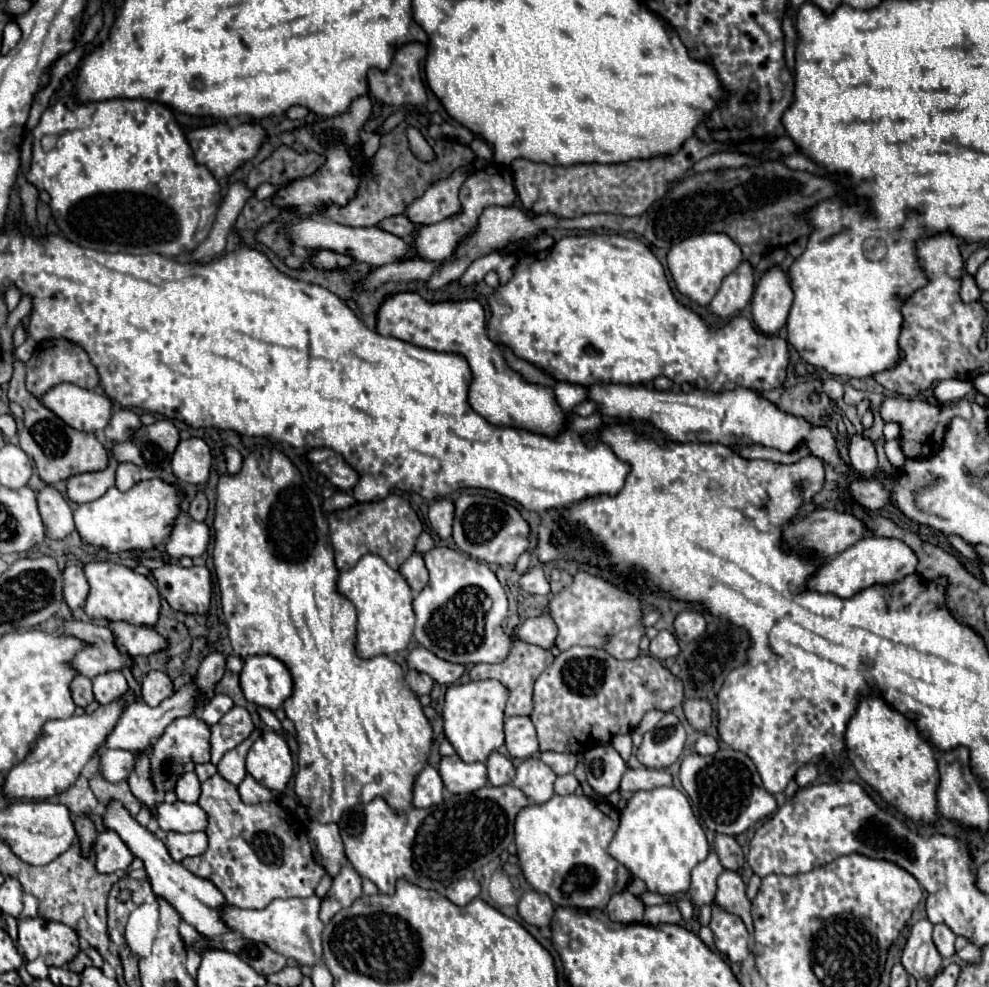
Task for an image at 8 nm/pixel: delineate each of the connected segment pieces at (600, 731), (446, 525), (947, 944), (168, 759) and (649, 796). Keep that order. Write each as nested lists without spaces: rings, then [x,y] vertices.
[[[572,646],[568,648],[566,652],[560,652],[554,660],[554,664],[550,668],[546,668],[540,678],[536,680],[536,686],[534,686],[534,710],[530,714],[530,720],[534,722],[536,730],[538,730],[538,742],[540,742],[540,752],[546,752],[546,750],[552,750],[552,752],[564,752],[564,754],[582,754],[586,750],[592,750],[596,746],[606,746],[612,742],[612,738],[616,734],[630,734],[636,730],[636,726],[640,724],[640,720],[644,718],[644,714],[648,710],[662,710],[662,712],[670,712],[672,708],[680,706],[684,700],[684,694],[682,694],[682,680],[676,678],[668,668],[664,668],[656,658],[652,656],[638,656],[634,660],[616,660],[612,658],[606,650],[600,650],[600,648],[590,648],[590,646]]]
[[[448,498],[436,500],[430,506],[428,520],[430,520],[432,530],[438,534],[440,540],[446,540],[452,534],[452,518],[454,518],[454,504],[452,504],[452,500],[448,500]]]
[[[934,924],[932,936],[934,936],[934,944],[936,944],[936,948],[938,948],[938,952],[940,952],[942,958],[954,956],[954,952],[956,952],[956,948],[954,948],[956,934],[952,934],[952,930],[950,930],[948,926],[944,926],[944,924]]]
[[[198,716],[176,718],[158,738],[158,742],[152,750],[152,756],[150,756],[150,768],[152,768],[152,778],[156,784],[156,790],[158,792],[170,790],[170,780],[184,774],[184,766],[188,762],[194,762],[194,764],[210,762],[210,726]]]
[[[662,786],[632,794],[620,814],[620,828],[612,838],[608,852],[622,862],[632,876],[640,878],[648,892],[666,896],[688,892],[690,872],[708,856],[710,846],[702,826],[694,818],[688,798],[674,786]]]

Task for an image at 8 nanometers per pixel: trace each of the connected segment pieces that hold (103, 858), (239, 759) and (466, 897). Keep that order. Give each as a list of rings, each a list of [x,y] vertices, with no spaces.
[[[104,830],[98,834],[98,840],[94,844],[94,852],[98,854],[96,870],[102,874],[124,872],[130,868],[132,852],[124,844],[124,840],[112,830]]]
[[[254,732],[250,738],[246,738],[246,740],[244,740],[240,746],[236,746],[234,750],[226,752],[224,758],[218,762],[218,774],[220,774],[222,778],[226,778],[230,784],[238,786],[238,784],[244,780],[244,776],[246,776],[246,766],[244,766],[244,762],[246,762],[246,752],[248,752],[248,748],[254,744],[256,738],[258,738],[258,732]]]
[[[458,880],[446,888],[446,898],[454,902],[456,906],[466,906],[480,894],[480,882],[478,880]]]

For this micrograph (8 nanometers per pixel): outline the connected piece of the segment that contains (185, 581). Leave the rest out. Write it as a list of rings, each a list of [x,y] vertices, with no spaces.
[[[166,564],[164,568],[154,570],[154,578],[160,594],[174,610],[184,614],[208,614],[212,584],[206,566],[184,568],[178,564]]]

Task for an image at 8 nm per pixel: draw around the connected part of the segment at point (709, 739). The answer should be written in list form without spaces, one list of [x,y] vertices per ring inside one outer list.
[[[702,734],[696,742],[696,752],[702,754],[702,756],[708,756],[708,754],[714,754],[716,750],[720,748],[718,740],[714,736],[708,736],[708,734]]]

